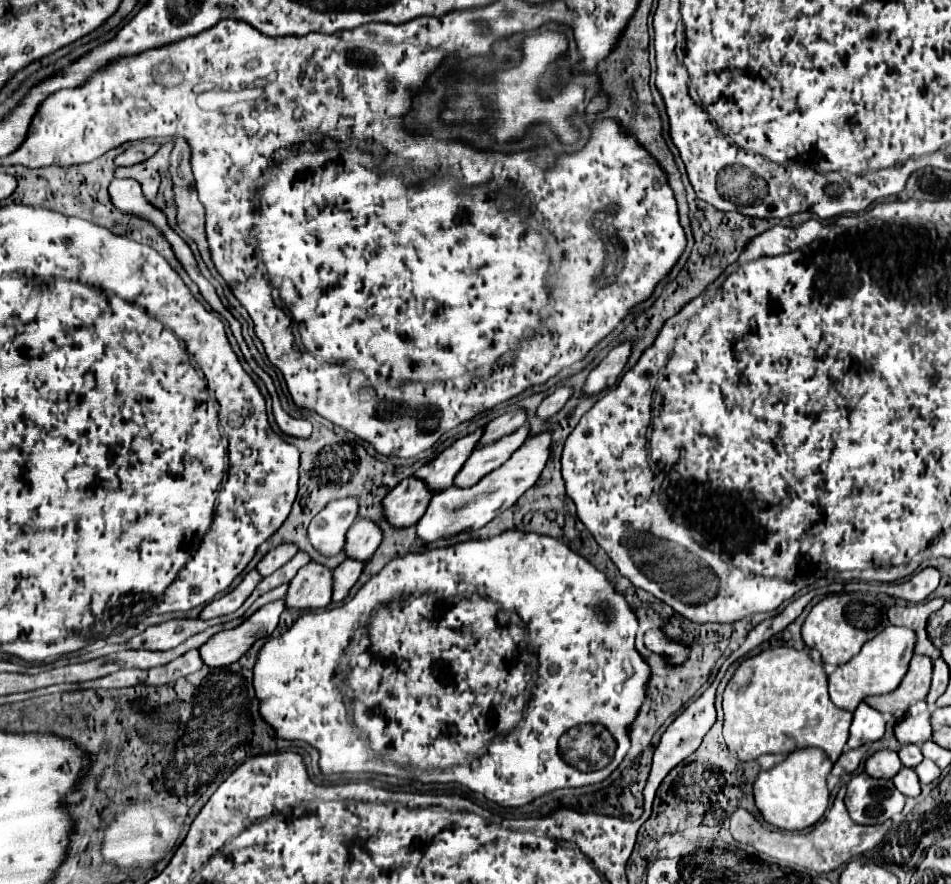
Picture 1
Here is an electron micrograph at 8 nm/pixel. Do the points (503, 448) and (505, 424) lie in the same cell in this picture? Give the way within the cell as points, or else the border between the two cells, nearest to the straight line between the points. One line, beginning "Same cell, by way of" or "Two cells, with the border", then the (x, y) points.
Two cells, with the border (478, 447), (495, 442), (495, 440), (499, 440), (499, 438), (507, 434), (512, 434), (515, 430), (528, 423)

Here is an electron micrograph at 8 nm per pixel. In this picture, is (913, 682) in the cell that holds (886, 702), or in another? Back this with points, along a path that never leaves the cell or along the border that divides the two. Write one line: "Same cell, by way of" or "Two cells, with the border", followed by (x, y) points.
Same cell, by way of (900, 696)

